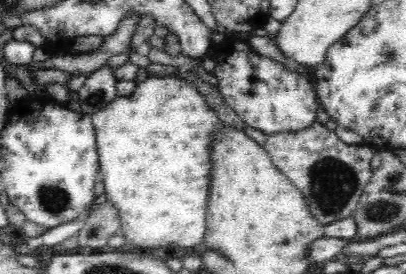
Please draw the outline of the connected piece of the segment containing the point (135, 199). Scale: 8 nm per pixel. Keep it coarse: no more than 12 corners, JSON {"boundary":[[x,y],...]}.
{"boundary":[[150,77],[92,114],[127,241],[204,242],[222,121]]}

